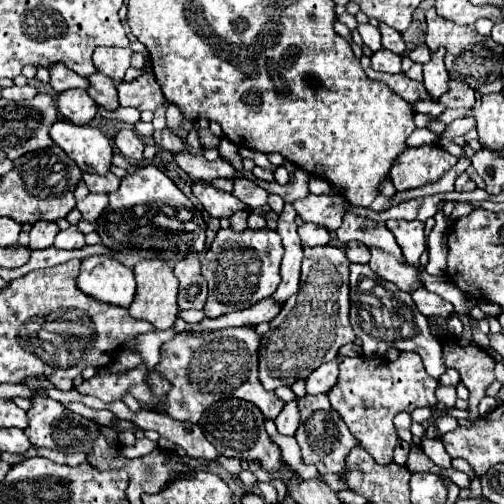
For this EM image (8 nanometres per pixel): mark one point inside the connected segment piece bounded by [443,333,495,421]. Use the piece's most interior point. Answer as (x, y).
(475, 365)

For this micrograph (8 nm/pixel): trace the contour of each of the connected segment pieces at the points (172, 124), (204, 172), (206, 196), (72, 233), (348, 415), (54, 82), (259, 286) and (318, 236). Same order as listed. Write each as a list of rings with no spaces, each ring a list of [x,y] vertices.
[[[168,104],[166,110],[166,126],[174,131],[181,128],[182,121],[184,119],[183,113],[180,109],[173,105]]]
[[[185,149],[183,153],[175,155],[175,161],[185,173],[189,173],[189,175],[193,175],[197,179],[203,179],[203,181],[211,181],[211,179],[217,179],[217,177],[235,179],[235,169],[225,159],[207,161],[203,155],[195,155],[189,149]]]
[[[199,183],[193,185],[193,193],[195,197],[201,201],[201,205],[205,207],[205,211],[211,215],[211,217],[233,217],[233,213],[237,213],[237,209],[247,209],[247,213],[253,213],[251,207],[243,205],[233,193],[225,193],[225,191],[219,191],[215,187],[203,187]]]
[[[71,225],[65,231],[59,231],[53,243],[57,249],[81,249],[85,245],[83,233],[77,229],[77,225]]]
[[[403,351],[397,361],[363,359],[363,357],[339,357],[339,379],[327,393],[331,407],[347,423],[359,445],[377,461],[393,461],[393,451],[399,443],[393,417],[401,411],[415,411],[415,407],[435,407],[437,381],[431,379],[417,353]]]
[[[55,63],[49,65],[49,73],[51,73],[51,87],[55,89],[55,93],[63,93],[67,89],[79,87],[79,89],[87,89],[89,81],[85,77],[79,77],[75,71],[67,69],[63,63]]]
[[[219,229],[211,247],[201,255],[201,273],[203,273],[205,281],[209,283],[209,297],[207,297],[207,303],[203,307],[203,313],[207,317],[221,317],[221,315],[227,315],[233,311],[247,309],[247,307],[255,305],[257,301],[271,297],[281,281],[281,277],[279,277],[281,257],[283,257],[281,239],[271,229],[259,229],[259,231],[245,229],[243,233],[235,233],[231,229]]]
[[[303,223],[299,227],[299,237],[301,237],[301,245],[305,247],[317,247],[329,243],[329,231],[311,223]]]

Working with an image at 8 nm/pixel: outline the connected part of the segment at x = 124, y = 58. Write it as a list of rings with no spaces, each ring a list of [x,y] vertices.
[[[97,47],[93,53],[93,63],[97,71],[103,75],[121,81],[125,71],[129,69],[131,61],[131,49],[119,49],[119,47]]]

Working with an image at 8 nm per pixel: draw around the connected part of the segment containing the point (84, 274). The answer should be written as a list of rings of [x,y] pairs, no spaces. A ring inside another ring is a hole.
[[[89,257],[83,261],[77,287],[107,303],[107,305],[119,305],[129,307],[135,297],[135,277],[129,267],[119,263],[113,257]]]

